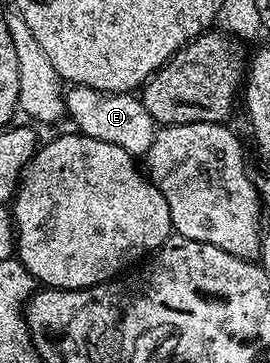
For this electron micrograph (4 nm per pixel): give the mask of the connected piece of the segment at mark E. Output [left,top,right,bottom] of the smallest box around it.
[65,85,156,155]

